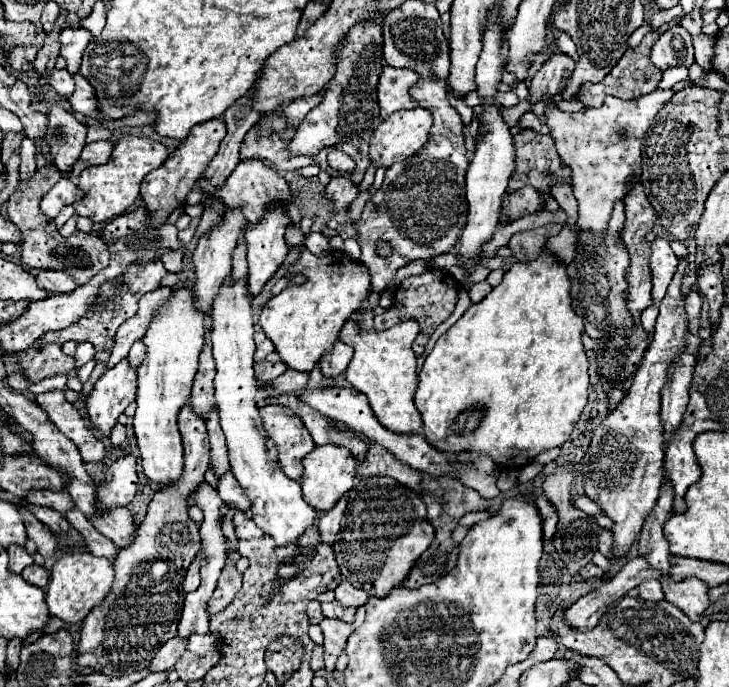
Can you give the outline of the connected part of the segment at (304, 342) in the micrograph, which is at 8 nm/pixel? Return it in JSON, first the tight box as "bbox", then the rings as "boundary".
{"bbox":[259,248,371,372],"boundary":[[[303,248],[299,262],[289,266],[289,276],[297,272],[305,274],[307,282],[301,286],[289,286],[281,294],[273,296],[261,310],[259,326],[275,344],[275,352],[287,368],[311,372],[323,354],[333,350],[341,326],[361,308],[371,282],[365,264],[353,262],[345,252],[337,250],[331,250],[325,256],[313,256]]]}

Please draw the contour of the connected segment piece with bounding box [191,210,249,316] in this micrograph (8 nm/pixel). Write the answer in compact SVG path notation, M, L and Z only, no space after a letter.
M227 210L227 218L223 218L223 226L219 226L219 230L211 230L211 234L203 234L197 242L197 248L193 250L193 264L195 264L195 294L197 294L197 306L199 310L209 316L211 312L211 302L215 298L215 294L219 292L223 278L231 272L231 254L235 250L235 246L239 244L239 238L243 236L243 232L247 230L247 220L243 218L243 214L239 214L239 210Z

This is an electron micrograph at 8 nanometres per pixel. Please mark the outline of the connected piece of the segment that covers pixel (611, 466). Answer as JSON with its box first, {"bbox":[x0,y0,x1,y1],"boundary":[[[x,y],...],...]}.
{"bbox":[579,272,685,558],"boundary":[[[677,272],[661,302],[661,312],[655,324],[651,346],[647,348],[643,362],[633,378],[633,386],[627,390],[623,402],[609,412],[601,426],[593,432],[591,446],[581,460],[579,478],[583,480],[585,496],[591,498],[605,516],[613,520],[613,558],[629,554],[631,544],[639,536],[639,530],[647,518],[647,510],[655,506],[659,488],[663,484],[663,422],[659,422],[661,388],[667,382],[667,366],[673,358],[685,350],[685,296],[681,294],[683,274]]]}

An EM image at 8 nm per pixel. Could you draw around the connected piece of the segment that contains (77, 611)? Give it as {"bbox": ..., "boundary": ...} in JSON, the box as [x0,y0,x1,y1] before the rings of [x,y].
{"bbox":[47,552,113,624],"boundary":[[[69,552],[57,560],[51,570],[51,582],[47,586],[49,614],[67,622],[79,624],[87,618],[89,610],[99,606],[109,594],[113,582],[113,564],[107,558],[97,558],[91,552]]]}

